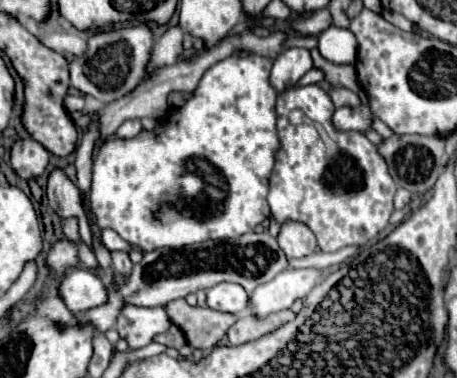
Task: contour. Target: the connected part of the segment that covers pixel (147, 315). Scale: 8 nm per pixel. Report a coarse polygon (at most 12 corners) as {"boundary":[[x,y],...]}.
{"boundary":[[125,304],[117,332],[131,350],[173,326],[165,306]]}

